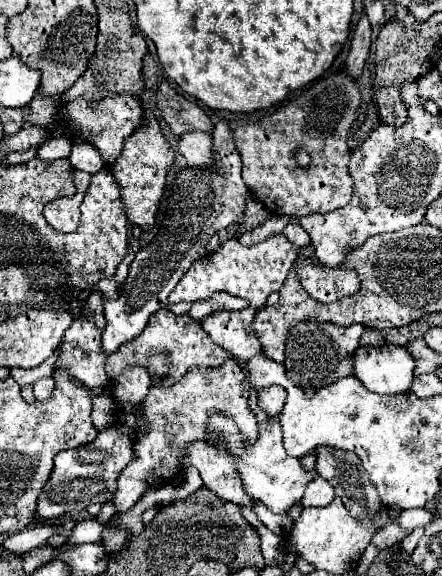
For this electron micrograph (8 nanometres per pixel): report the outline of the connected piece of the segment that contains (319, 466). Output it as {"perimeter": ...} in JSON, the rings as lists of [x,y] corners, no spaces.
{"perimeter":[[[328,446],[326,448],[316,448],[316,450],[318,450],[318,458],[316,458],[316,470],[318,470],[318,474],[334,486],[336,496],[346,504],[346,508],[350,508],[350,514],[356,520],[364,520],[366,514],[376,516],[384,508],[382,502],[378,500],[378,492],[374,488],[374,484],[370,484],[368,472],[362,468],[362,464],[360,464],[360,460],[358,460],[356,454],[342,452],[342,450],[328,448]]]}

